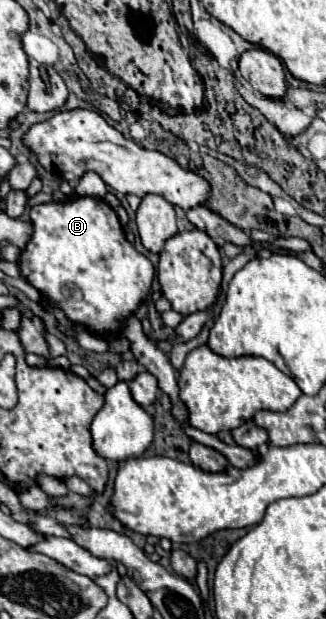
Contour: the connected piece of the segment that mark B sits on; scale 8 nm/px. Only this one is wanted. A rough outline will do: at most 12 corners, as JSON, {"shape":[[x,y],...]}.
{"shape":[[98,197],[32,207],[22,277],[118,333],[154,265]]}

